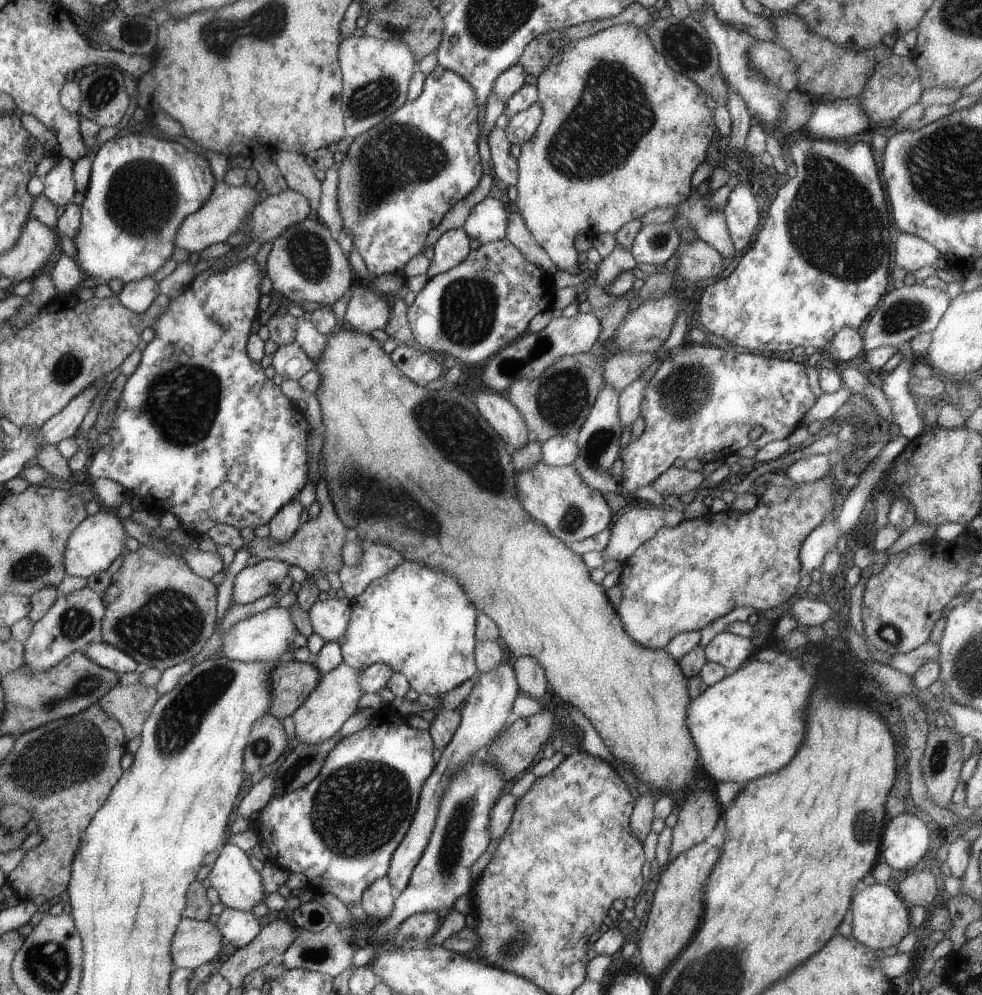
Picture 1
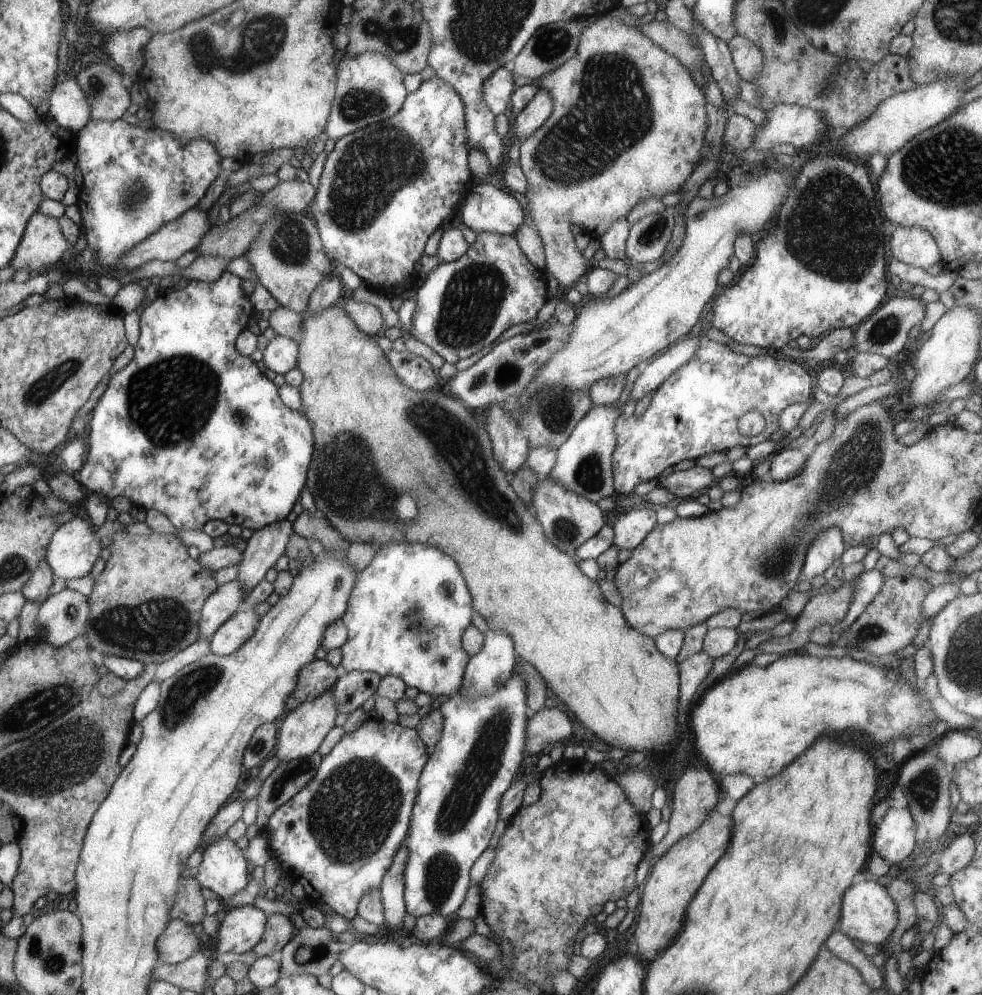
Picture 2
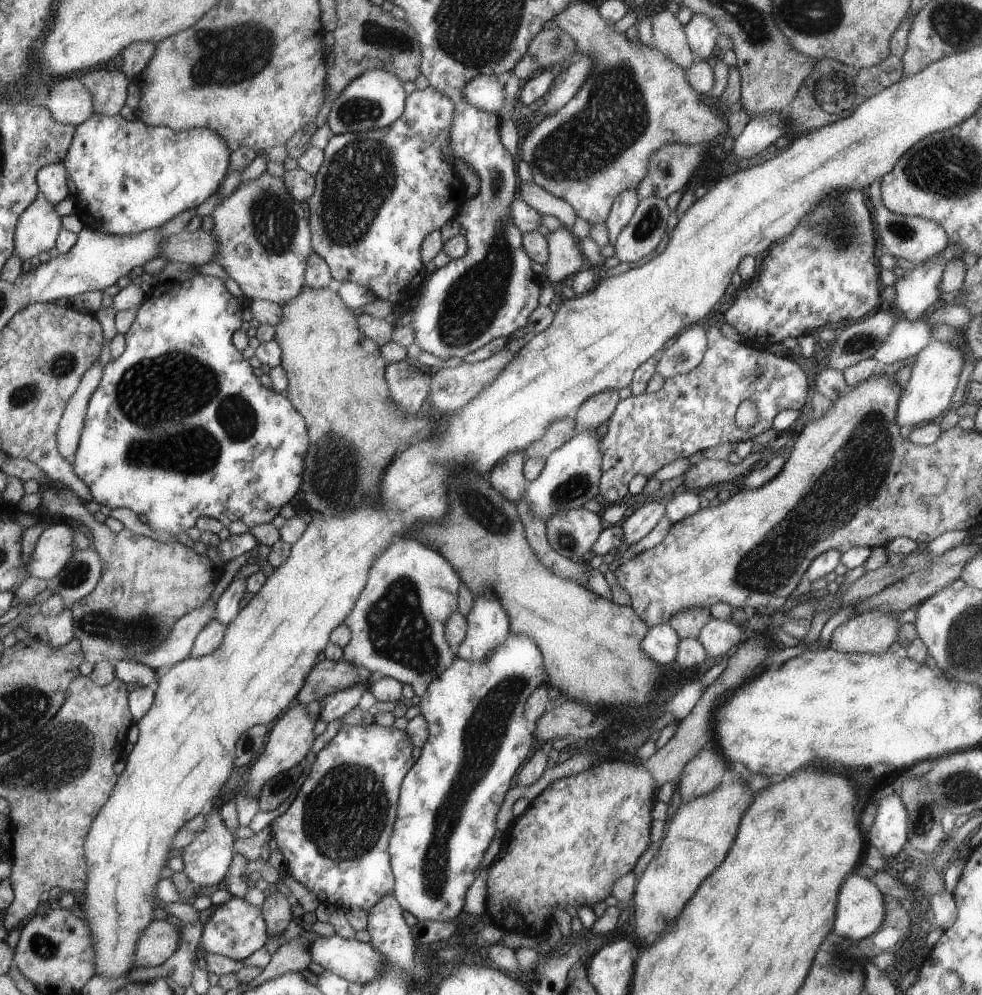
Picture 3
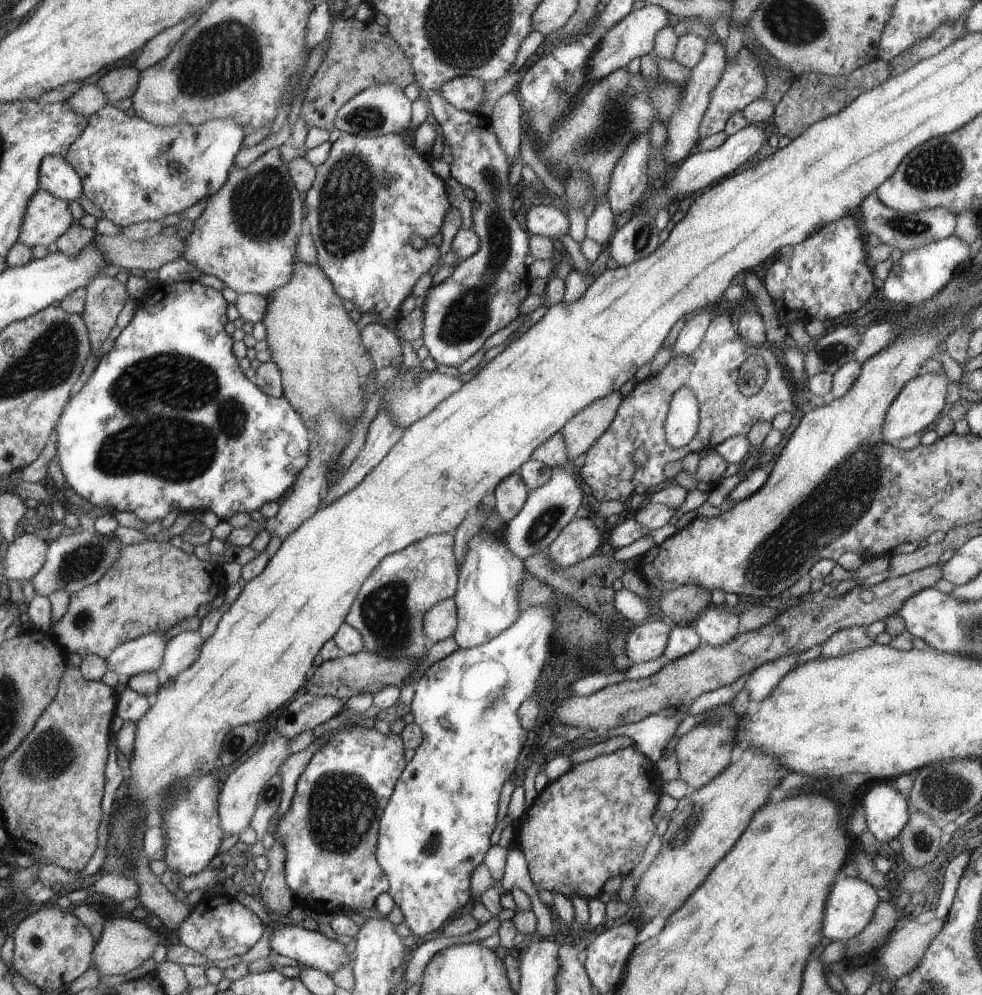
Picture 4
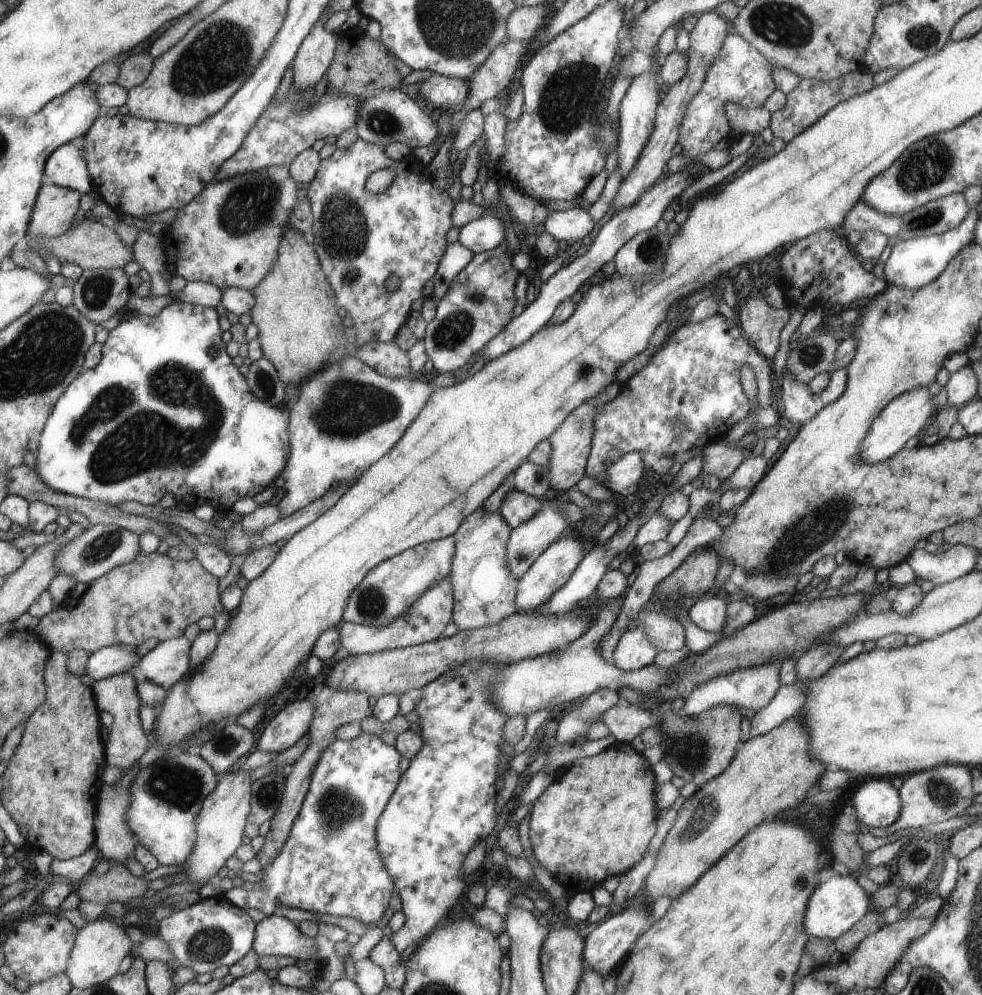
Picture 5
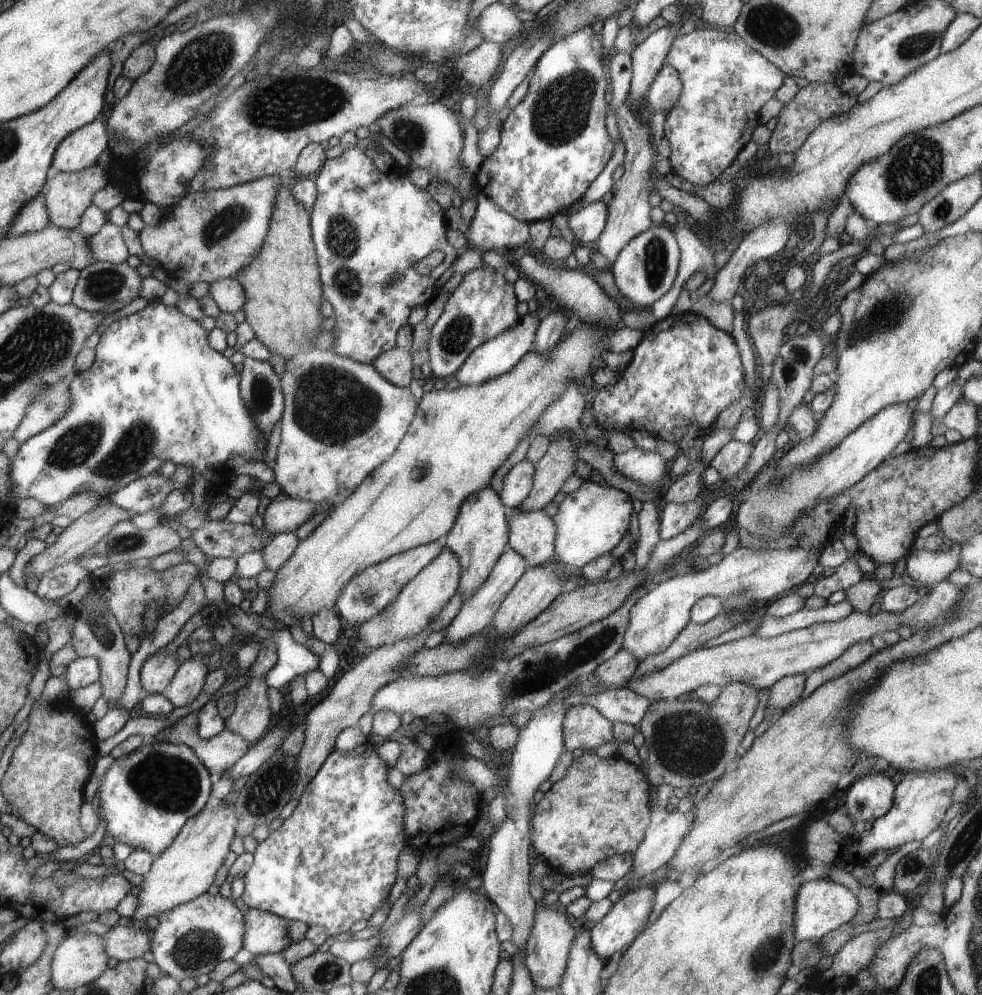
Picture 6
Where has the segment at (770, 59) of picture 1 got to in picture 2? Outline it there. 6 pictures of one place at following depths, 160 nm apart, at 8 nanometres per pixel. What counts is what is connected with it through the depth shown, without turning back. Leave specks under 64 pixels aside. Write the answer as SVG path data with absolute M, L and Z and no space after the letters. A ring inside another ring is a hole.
M739 35L730 38L726 44L730 48L740 79L754 83L754 80L758 78L758 72L762 70L762 62L764 62L762 50L750 42L750 40L746 40L746 38Z

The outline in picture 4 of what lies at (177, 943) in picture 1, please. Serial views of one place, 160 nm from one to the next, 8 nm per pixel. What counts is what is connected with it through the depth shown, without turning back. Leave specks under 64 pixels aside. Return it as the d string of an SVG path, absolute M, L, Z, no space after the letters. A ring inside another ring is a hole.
M126 913L123 917L106 920L100 940L94 947L94 966L100 971L100 976L113 974L128 974L134 968L142 966L148 958L152 958L160 936L146 925L145 921L133 919Z

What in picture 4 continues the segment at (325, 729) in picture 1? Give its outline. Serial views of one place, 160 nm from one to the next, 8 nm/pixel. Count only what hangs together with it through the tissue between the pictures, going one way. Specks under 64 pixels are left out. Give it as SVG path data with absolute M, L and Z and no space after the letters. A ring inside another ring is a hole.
M276 727L272 728L266 734L264 744L260 746L260 749L254 755L251 755L244 764L240 764L224 782L218 797L217 809L221 819L222 830L226 834L225 840L228 843L233 842L240 833L251 826L251 820L257 807L258 795L264 788L265 782L279 772L282 763L292 754L290 741L288 737L279 734Z

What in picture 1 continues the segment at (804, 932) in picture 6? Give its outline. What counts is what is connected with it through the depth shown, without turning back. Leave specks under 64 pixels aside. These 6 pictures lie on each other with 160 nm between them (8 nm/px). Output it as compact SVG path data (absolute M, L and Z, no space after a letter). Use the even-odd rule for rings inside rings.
M882 883L858 888L858 892L854 896L852 924L853 938L873 951L896 946L902 938L908 936L908 933L912 931L910 908L907 902L888 885Z

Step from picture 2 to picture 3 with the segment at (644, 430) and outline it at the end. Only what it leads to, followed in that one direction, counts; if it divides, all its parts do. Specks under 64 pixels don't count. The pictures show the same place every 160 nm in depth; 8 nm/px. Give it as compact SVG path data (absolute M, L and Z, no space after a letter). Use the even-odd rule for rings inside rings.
M719 328L707 331L707 349L703 359L690 371L670 377L658 392L646 393L621 399L614 414L609 418L608 430L601 438L602 464L599 482L600 500L603 504L620 503L629 496L628 483L636 474L650 479L667 464L678 459L687 459L695 452L719 444L734 444L747 441L773 427L774 417L783 410L800 410L808 400L810 382L806 372L790 357L781 357L774 351L749 344L733 342L722 336ZM751 400L756 404L758 422L747 431L738 428L735 414L742 402Z

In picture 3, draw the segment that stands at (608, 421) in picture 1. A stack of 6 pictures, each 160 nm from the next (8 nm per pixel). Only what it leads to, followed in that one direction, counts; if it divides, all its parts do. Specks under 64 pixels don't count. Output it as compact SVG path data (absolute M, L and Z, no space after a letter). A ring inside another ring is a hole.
M596 429L579 431L574 438L554 450L545 458L540 476L525 486L525 496L531 502L533 511L547 522L552 513L577 509L588 500L600 499L602 455L601 438Z

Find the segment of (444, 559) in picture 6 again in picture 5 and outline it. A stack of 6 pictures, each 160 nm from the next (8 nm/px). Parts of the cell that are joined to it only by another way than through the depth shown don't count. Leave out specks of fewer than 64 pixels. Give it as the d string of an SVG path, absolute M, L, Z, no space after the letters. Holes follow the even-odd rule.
M447 577L427 590L426 593L420 595L420 598L414 602L406 613L399 616L396 621L388 626L376 628L349 623L344 620L338 628L341 646L349 655L361 655L435 641L441 637L440 634L444 632L444 628L452 622L452 613L453 586Z

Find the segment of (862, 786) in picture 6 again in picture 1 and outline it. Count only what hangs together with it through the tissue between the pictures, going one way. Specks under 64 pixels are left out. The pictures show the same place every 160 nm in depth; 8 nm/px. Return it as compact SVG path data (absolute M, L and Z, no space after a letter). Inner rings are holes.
M908 809L886 820L879 860L893 869L908 872L930 851L930 830L918 812Z

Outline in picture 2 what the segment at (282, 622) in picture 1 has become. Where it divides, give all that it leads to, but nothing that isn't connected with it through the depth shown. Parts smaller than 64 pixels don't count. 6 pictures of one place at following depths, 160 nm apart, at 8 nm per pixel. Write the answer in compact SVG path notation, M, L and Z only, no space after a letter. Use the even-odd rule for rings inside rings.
M237 612L233 614L211 636L211 652L218 656L228 656L238 650L260 624L256 612Z

